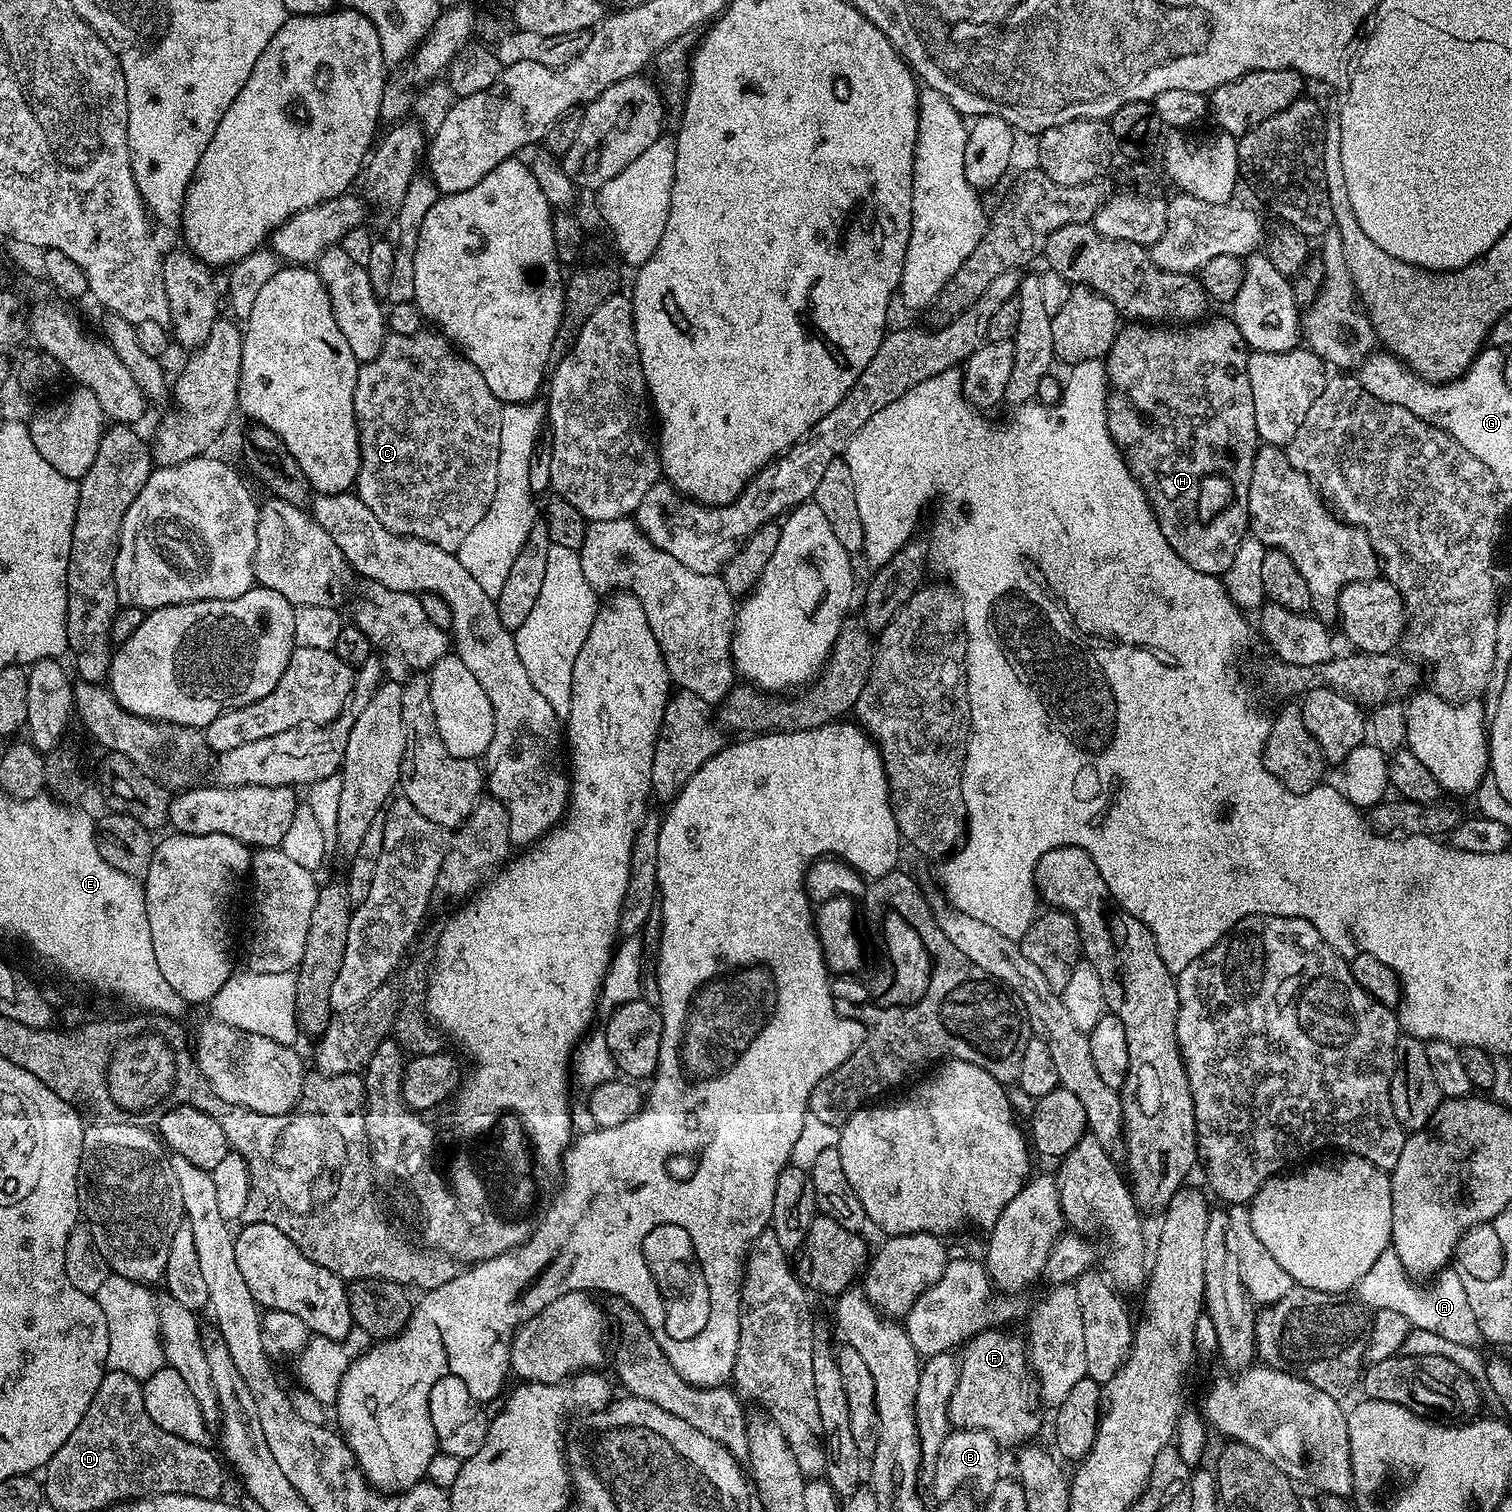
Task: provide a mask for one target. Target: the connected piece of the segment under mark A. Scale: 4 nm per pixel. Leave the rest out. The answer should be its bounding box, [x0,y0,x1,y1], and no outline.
[1355,1249,1483,1346]

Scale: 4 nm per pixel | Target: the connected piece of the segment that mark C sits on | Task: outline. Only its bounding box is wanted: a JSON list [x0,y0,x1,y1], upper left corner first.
[354,330,502,552]

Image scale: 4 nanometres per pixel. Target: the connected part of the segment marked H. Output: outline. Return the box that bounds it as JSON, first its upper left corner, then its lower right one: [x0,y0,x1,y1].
[1104,318,1258,577]

